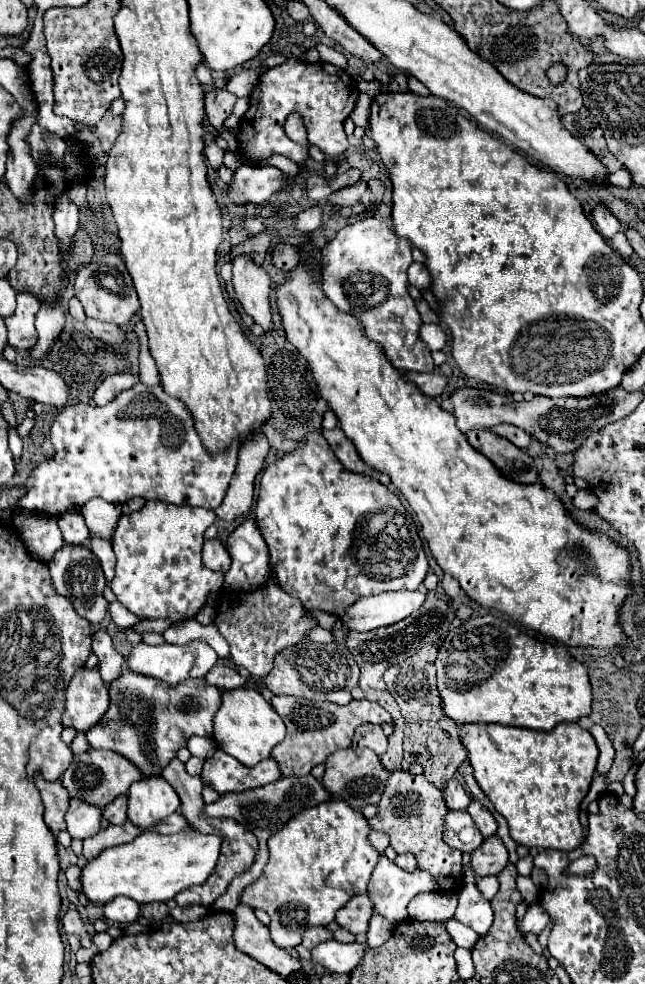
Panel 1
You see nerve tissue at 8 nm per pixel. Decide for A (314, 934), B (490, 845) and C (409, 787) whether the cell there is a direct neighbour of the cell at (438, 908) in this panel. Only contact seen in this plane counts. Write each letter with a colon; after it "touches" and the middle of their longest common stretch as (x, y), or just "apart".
A: apart
B: apart
C: touches (449, 891)

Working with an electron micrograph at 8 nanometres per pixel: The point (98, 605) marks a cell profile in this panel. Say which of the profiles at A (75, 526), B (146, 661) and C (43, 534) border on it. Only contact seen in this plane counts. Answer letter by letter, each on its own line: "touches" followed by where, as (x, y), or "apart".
A: touches (75, 545)
B: apart
C: touches (56, 551)

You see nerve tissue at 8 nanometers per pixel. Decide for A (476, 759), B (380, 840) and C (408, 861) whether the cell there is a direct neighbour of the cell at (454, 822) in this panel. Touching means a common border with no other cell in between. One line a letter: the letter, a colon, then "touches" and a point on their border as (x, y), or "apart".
A: apart
B: apart
C: apart

